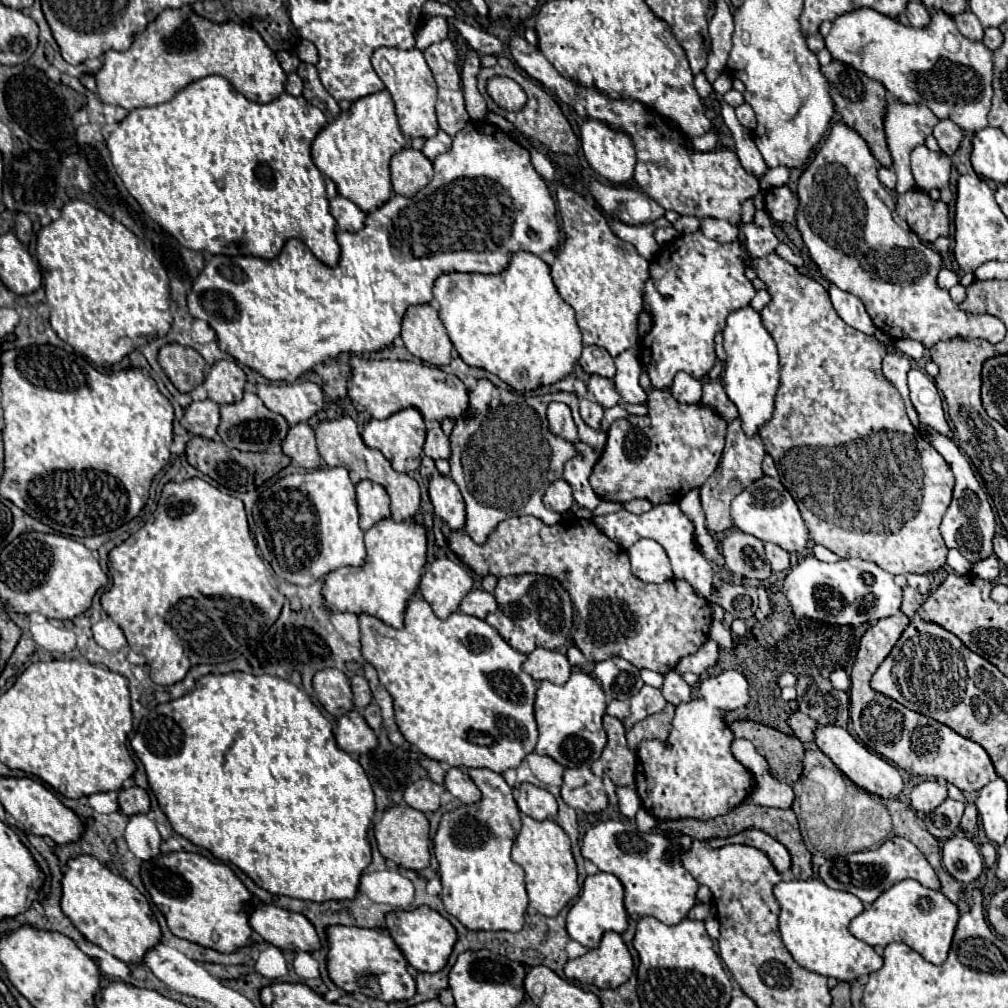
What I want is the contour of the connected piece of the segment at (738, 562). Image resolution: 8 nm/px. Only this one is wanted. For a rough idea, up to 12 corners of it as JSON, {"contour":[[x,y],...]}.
{"contour":[[733,531],[721,551],[729,571],[751,581],[771,577],[753,551],[753,535]]}

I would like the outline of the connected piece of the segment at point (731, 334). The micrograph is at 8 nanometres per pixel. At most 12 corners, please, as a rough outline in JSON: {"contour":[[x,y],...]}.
{"contour":[[761,315],[727,317],[723,385],[747,437],[773,417],[779,359]]}

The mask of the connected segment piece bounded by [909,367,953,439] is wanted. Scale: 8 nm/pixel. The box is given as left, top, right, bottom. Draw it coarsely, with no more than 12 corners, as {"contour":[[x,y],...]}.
{"contour":[[909,371],[911,403],[919,421],[947,439],[953,433],[935,383]]}

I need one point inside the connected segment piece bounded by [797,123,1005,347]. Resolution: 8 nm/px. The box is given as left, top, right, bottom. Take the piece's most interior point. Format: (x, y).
(848, 221)

